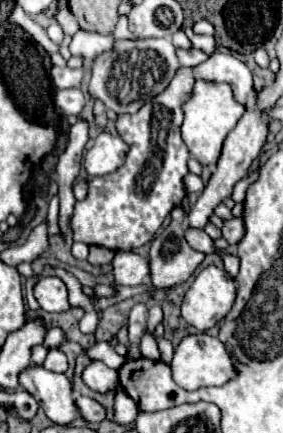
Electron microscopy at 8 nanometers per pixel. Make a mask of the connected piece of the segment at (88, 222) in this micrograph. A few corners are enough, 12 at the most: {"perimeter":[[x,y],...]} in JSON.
{"perimeter":[[215,52],[115,126],[131,150],[91,178],[75,242],[113,252],[155,236],[185,196],[181,104],[197,78],[239,104],[251,70]]}

